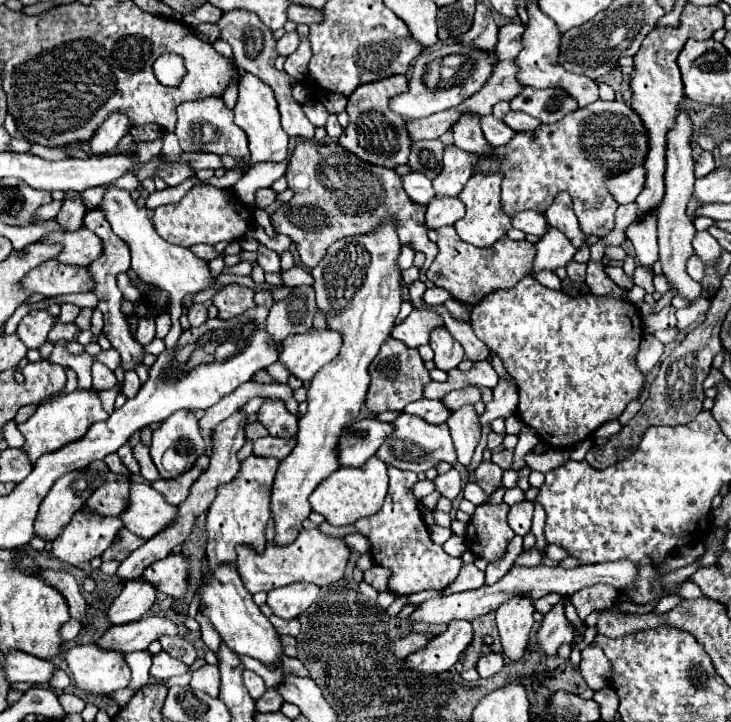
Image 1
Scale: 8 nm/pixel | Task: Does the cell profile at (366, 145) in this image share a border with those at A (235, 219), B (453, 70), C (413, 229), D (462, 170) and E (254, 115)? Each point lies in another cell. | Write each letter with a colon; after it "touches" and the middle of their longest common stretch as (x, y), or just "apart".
A: apart
B: touches (395, 112)
C: touches (360, 158)
D: apart
E: apart

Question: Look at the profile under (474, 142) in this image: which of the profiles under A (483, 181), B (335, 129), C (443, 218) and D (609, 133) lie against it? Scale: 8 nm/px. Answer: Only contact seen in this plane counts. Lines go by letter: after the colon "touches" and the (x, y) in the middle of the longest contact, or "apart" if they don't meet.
A: apart
B: apart
C: apart
D: touches (485, 155)

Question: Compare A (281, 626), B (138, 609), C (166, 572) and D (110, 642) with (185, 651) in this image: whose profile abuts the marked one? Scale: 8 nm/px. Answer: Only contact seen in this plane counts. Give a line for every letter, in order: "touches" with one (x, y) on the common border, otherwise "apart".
A: apart
B: apart
C: apart
D: touches (167, 635)

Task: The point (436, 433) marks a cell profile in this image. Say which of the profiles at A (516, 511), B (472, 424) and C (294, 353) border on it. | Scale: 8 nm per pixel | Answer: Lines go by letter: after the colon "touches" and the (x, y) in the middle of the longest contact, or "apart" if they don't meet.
A: apart
B: touches (452, 441)
C: apart

